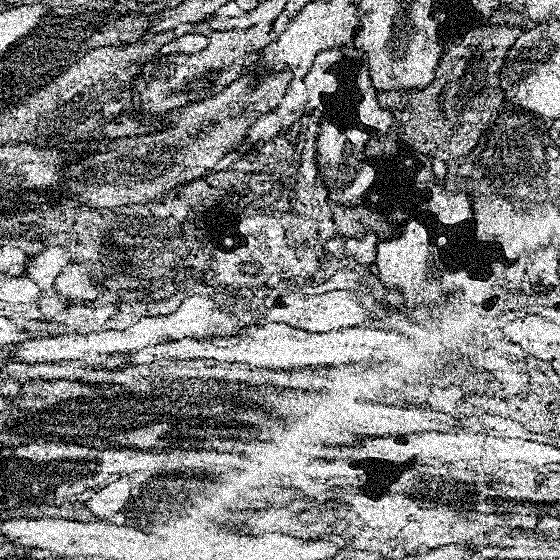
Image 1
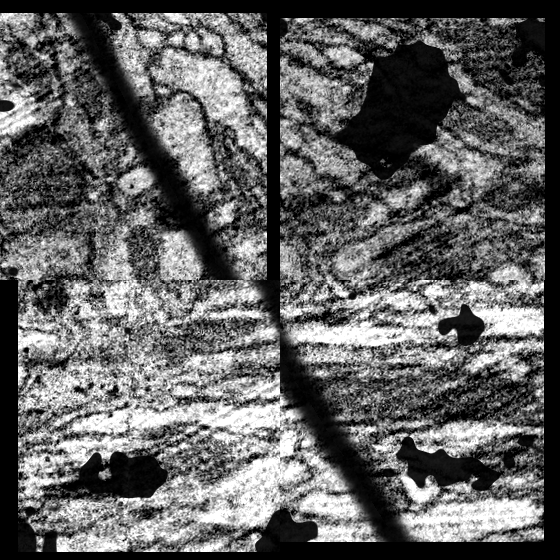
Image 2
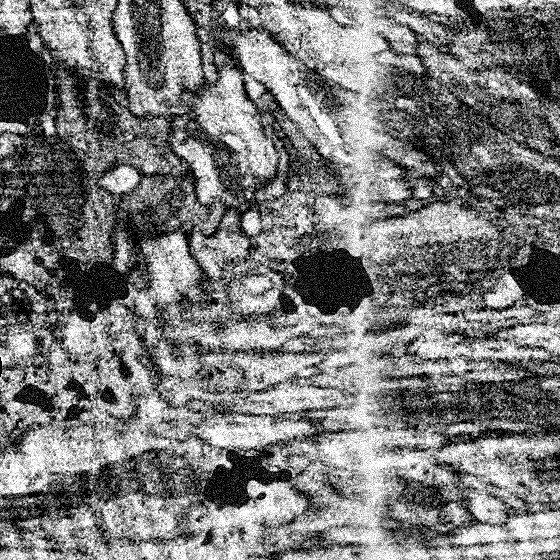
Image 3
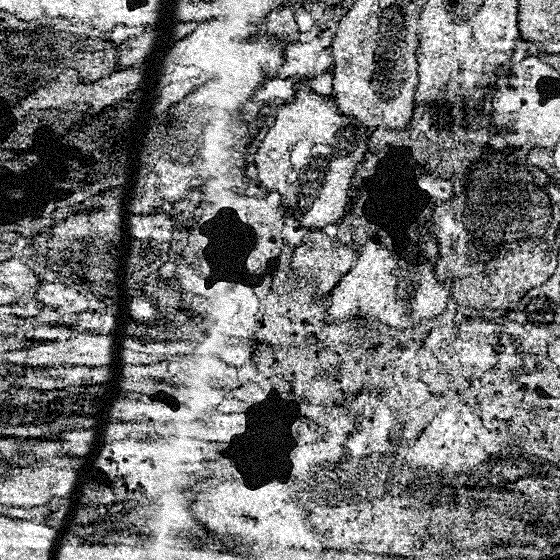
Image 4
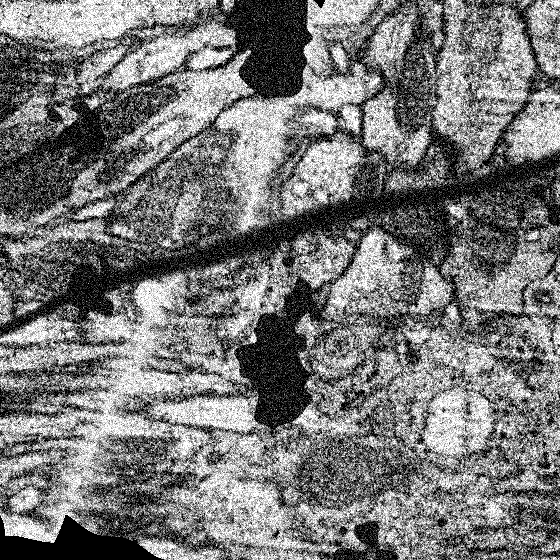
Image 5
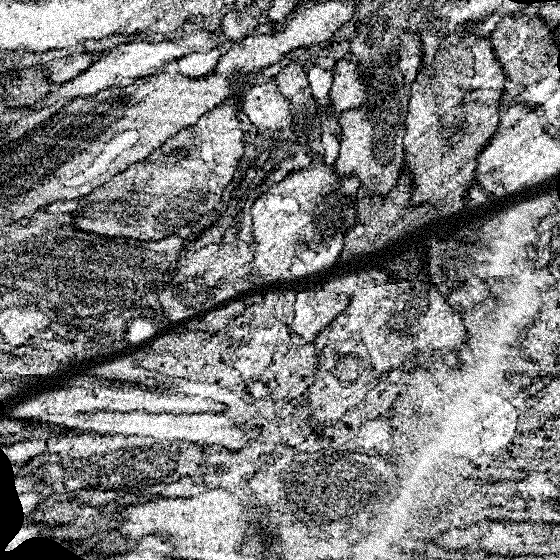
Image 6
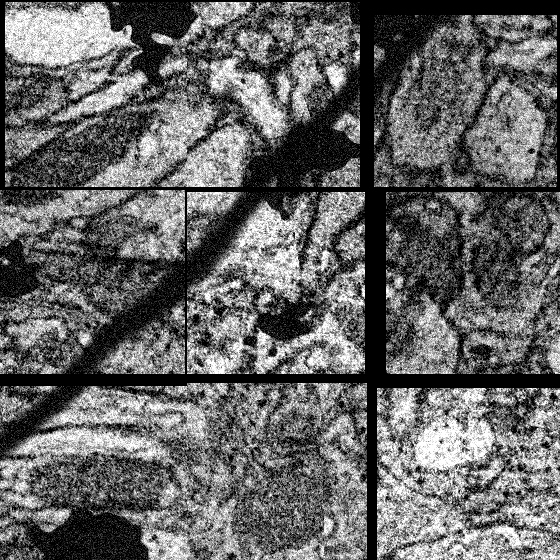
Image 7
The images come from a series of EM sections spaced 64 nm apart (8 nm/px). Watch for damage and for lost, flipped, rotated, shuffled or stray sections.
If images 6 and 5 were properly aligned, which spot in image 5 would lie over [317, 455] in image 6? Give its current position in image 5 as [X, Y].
[308, 439]

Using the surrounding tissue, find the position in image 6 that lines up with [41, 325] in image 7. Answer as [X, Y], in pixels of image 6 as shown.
[13, 319]

